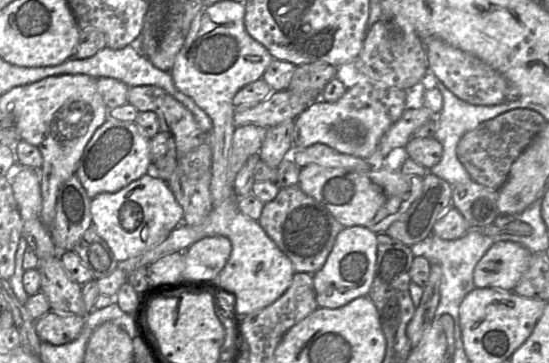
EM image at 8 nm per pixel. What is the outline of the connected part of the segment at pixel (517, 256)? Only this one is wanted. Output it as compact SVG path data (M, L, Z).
M495 241L474 268L475 287L513 291L528 268L532 254L519 243Z

